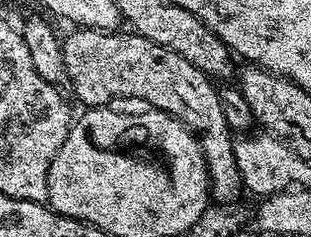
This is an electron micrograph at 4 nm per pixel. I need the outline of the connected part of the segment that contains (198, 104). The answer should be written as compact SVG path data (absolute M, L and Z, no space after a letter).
M90 29L72 30L68 39L62 40L63 56L65 57L65 69L69 73L70 90L75 90L75 95L84 104L84 108L106 107L111 99L140 99L147 103L148 108L164 111L175 118L180 119L192 132L201 134L203 156L207 162L207 177L209 180L209 195L216 204L231 205L236 202L239 194L244 194L243 178L237 169L237 157L235 156L235 139L233 132L225 121L225 113L221 109L219 92L216 84L207 78L201 69L189 65L185 57L177 57L169 49L149 41L145 37L128 33L126 30L117 31L92 31Z

